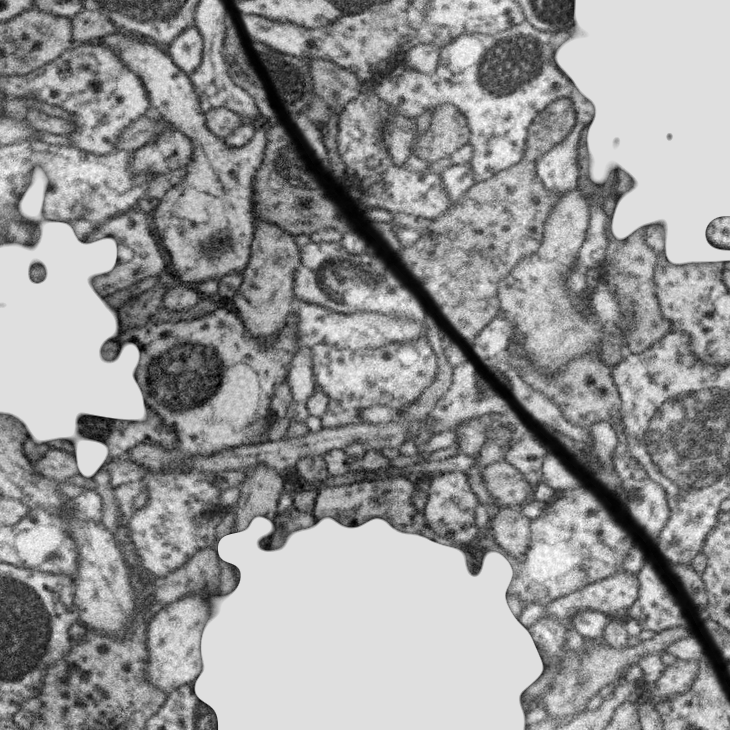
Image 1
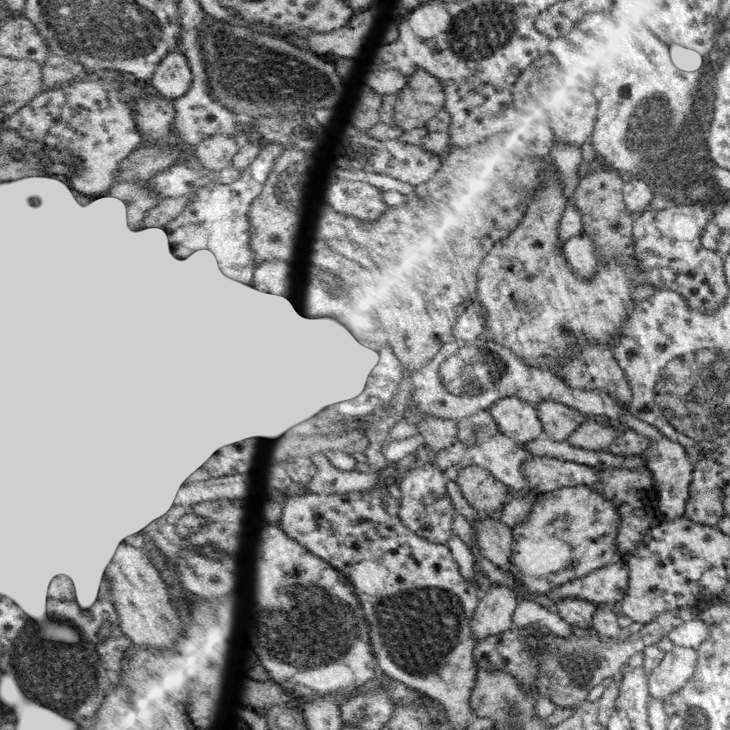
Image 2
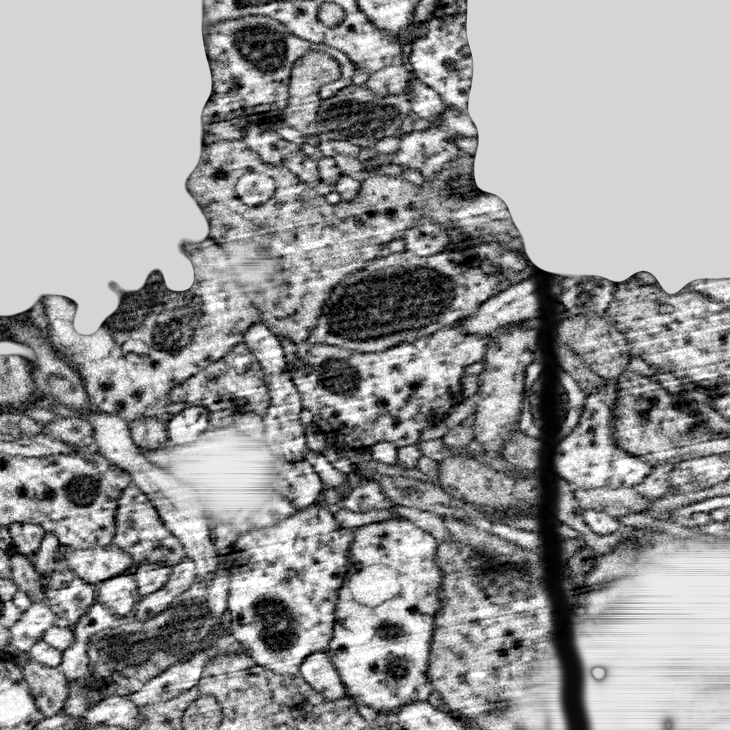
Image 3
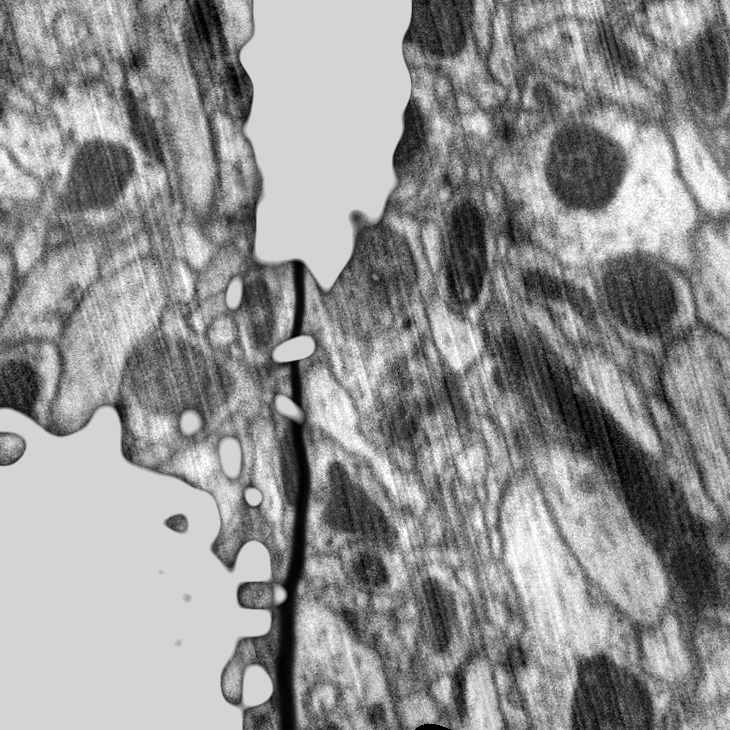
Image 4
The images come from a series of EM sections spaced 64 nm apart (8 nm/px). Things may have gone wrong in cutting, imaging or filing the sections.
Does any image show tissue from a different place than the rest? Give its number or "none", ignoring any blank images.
4

